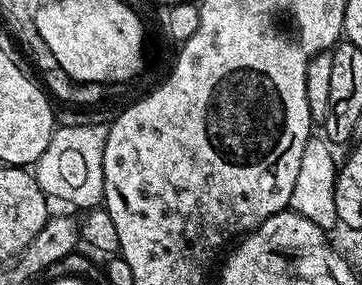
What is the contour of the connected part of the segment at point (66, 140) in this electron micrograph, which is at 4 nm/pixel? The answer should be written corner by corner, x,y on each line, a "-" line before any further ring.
108,125
56,127
51,141
33,165
35,181
48,197
56,196
67,204
76,204
82,210
98,205
103,199
103,151
107,141

